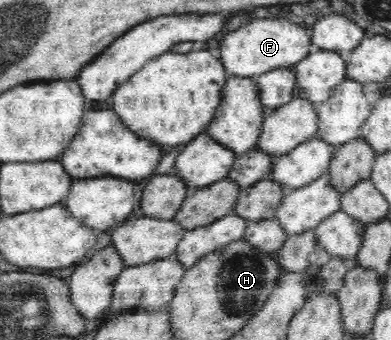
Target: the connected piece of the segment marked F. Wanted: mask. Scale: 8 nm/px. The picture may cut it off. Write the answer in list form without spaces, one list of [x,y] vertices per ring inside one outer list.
[[[262,18],[252,20],[240,28],[223,36],[220,42],[221,56],[226,76],[251,77],[264,74],[280,67],[292,67],[298,64],[313,49],[310,31],[291,20]]]

